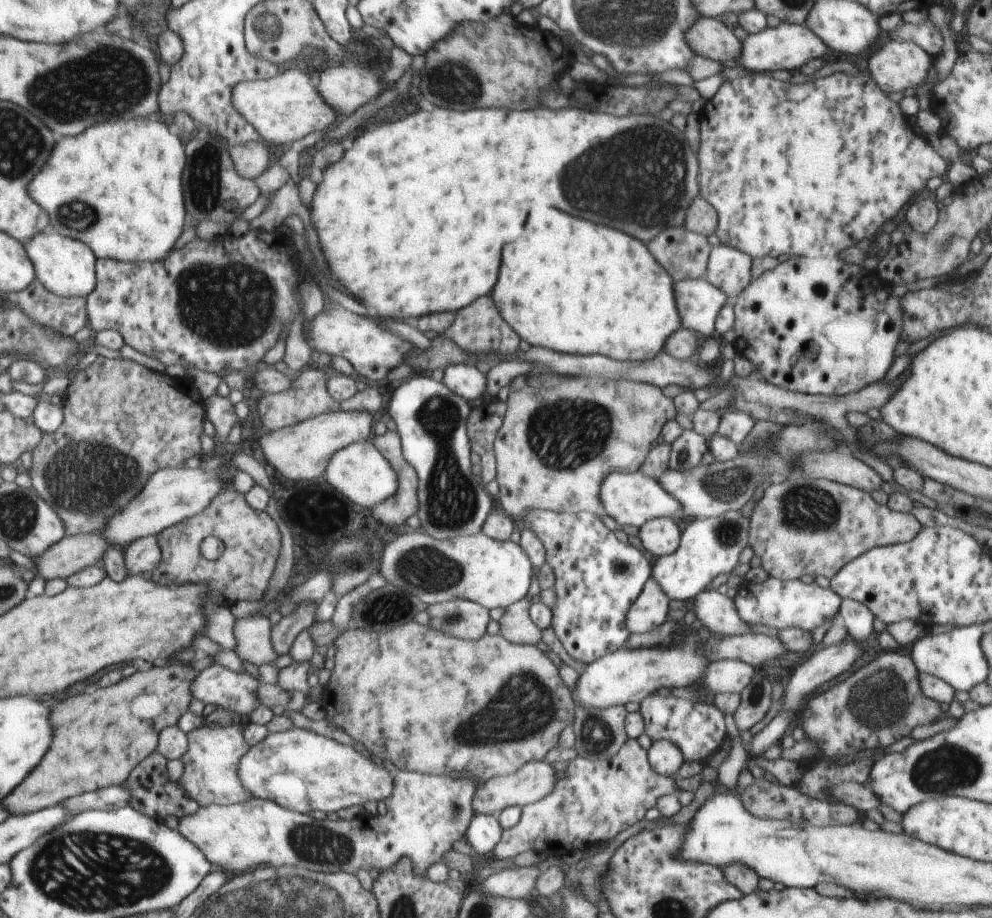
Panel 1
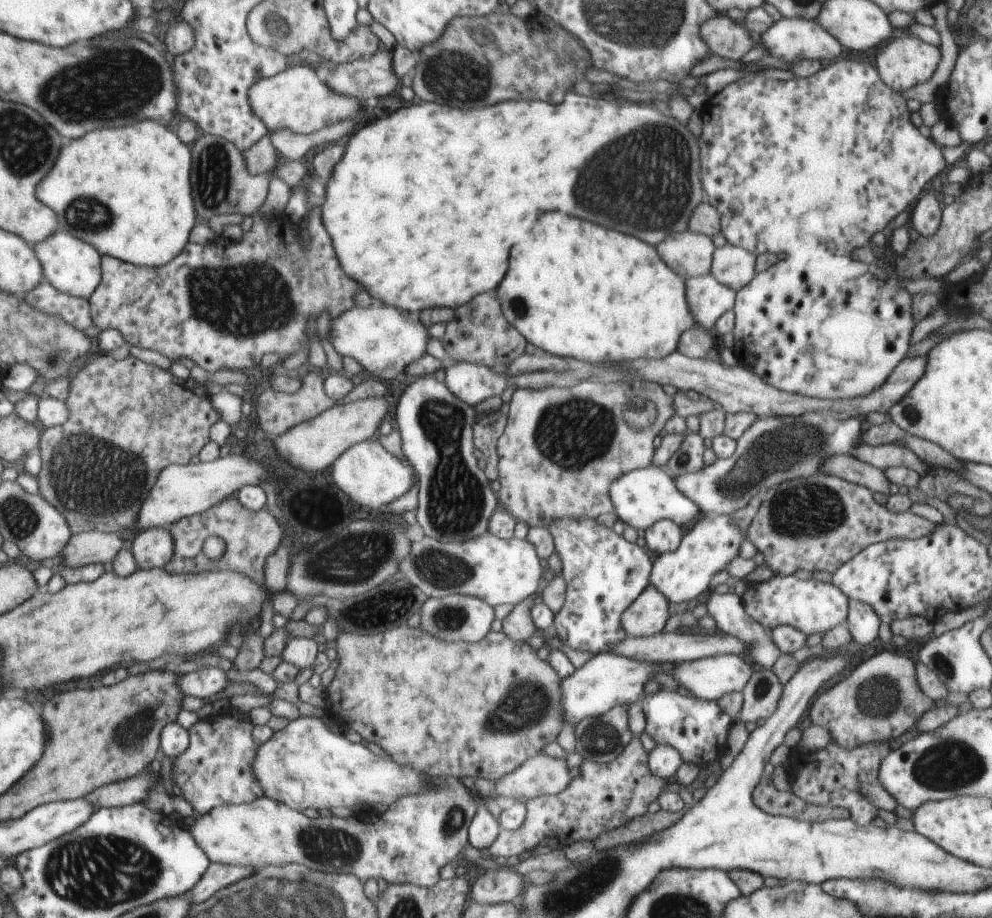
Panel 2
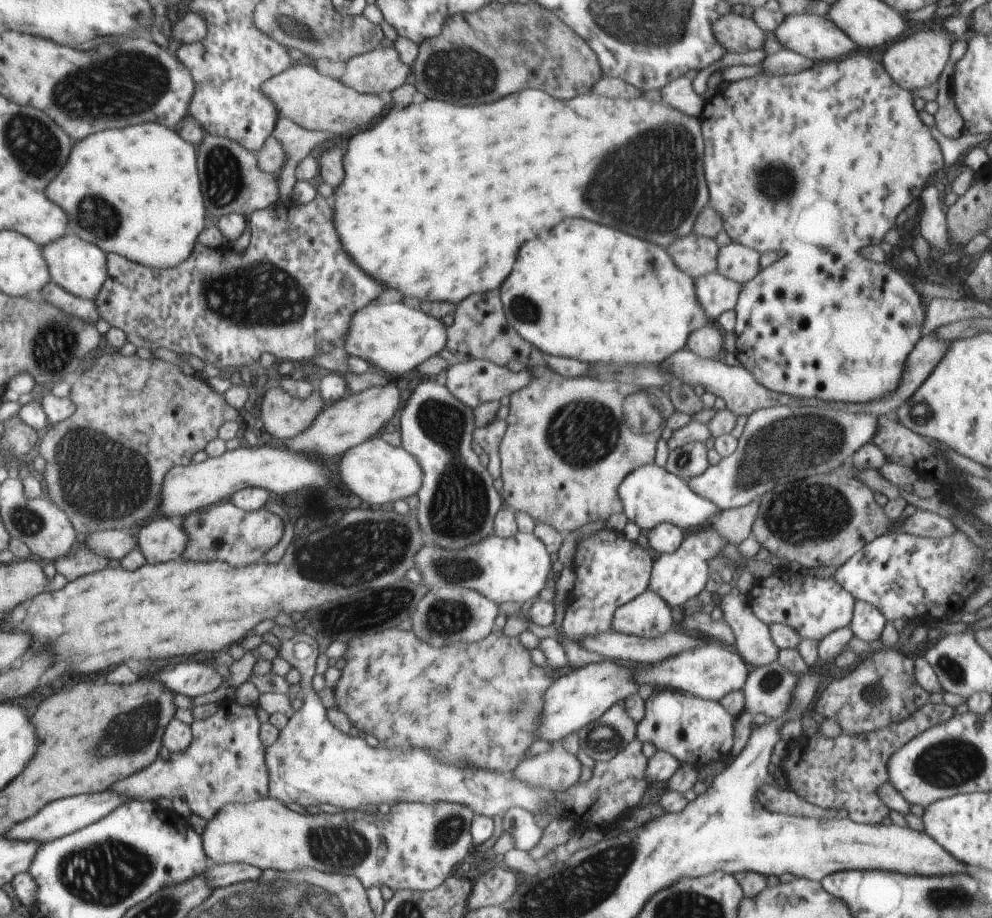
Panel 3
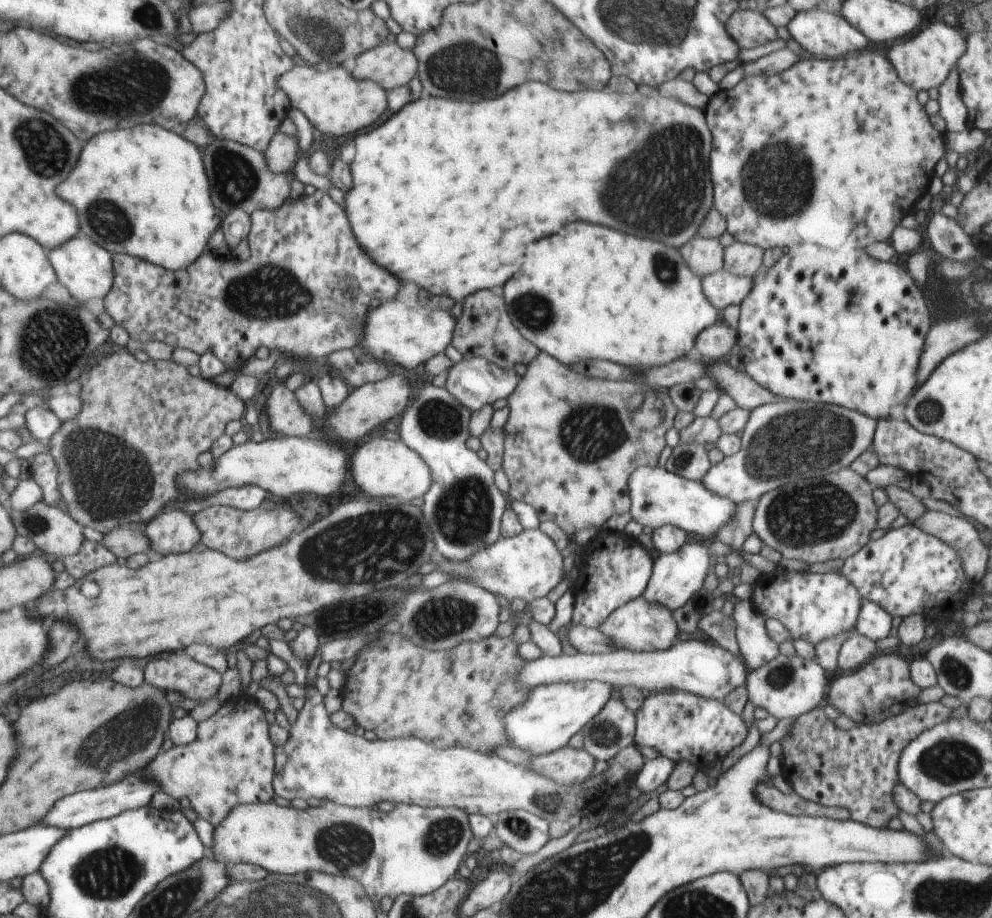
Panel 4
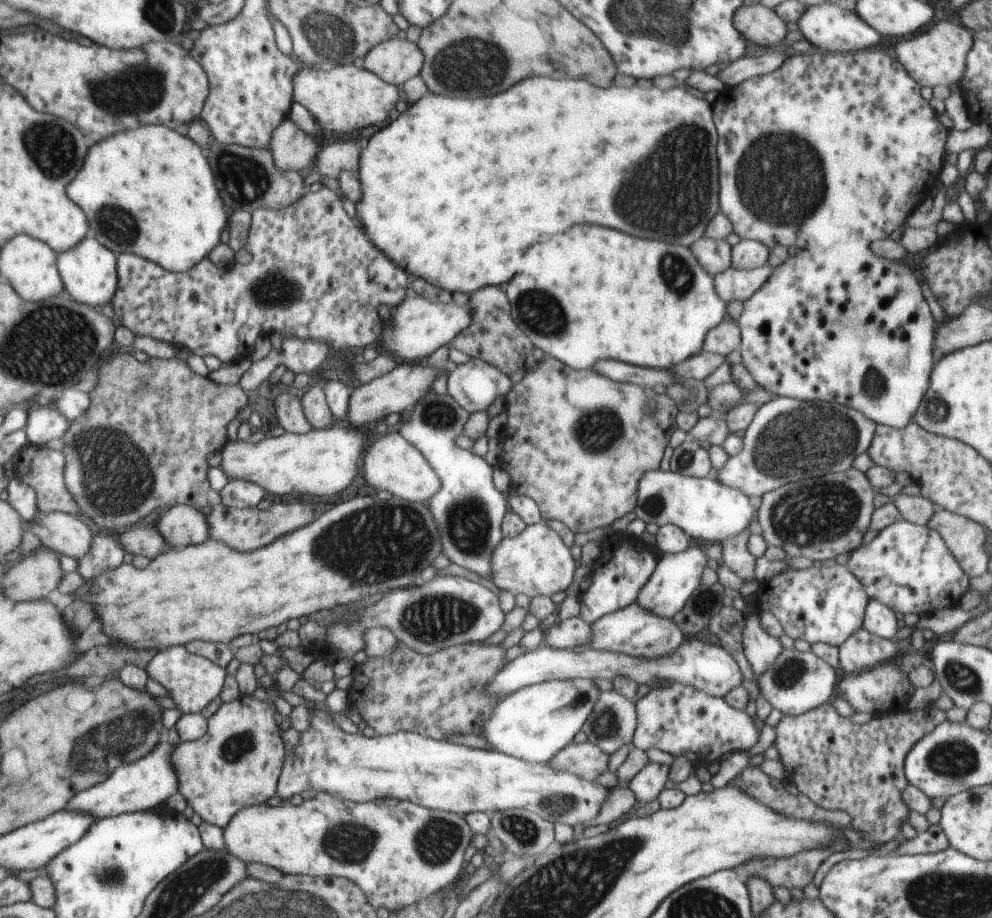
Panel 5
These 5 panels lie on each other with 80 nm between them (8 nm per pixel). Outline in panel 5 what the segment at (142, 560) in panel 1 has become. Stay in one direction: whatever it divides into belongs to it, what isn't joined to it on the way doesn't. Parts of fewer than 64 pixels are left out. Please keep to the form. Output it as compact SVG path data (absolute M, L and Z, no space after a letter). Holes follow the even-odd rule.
M173 505L152 522L163 535L166 548L183 549L209 540L206 516L192 505Z

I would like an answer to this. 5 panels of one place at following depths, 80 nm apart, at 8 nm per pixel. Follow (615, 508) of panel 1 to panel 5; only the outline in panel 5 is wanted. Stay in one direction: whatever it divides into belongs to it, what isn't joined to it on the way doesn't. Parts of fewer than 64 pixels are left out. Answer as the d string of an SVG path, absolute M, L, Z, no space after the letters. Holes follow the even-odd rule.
M662 469L649 470L644 473L637 484L637 501L635 506L637 518L646 524L673 524L681 528L690 539L704 540L711 545L721 543L724 539L735 537L744 529L751 528L756 520L754 506L742 491L732 489L719 483L712 471L707 477L685 477L672 471Z

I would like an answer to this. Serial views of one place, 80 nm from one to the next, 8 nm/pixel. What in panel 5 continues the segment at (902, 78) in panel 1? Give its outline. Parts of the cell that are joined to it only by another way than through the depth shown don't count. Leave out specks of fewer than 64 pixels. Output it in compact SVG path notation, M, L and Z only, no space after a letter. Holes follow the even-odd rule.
M949 19L938 21L914 38L898 42L894 48L896 59L904 70L922 87L949 86L960 83L965 71L965 62L968 51L972 48L974 39L972 31L962 24L950 22Z

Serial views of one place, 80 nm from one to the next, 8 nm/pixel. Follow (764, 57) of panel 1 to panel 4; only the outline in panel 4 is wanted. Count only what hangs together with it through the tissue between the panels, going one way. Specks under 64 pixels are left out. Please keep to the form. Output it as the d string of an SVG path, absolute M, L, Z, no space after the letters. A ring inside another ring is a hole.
M812 9L800 11L791 18L788 29L792 40L795 40L810 56L828 57L837 59L866 48L869 39L849 25L844 17L838 13L823 11L822 9Z

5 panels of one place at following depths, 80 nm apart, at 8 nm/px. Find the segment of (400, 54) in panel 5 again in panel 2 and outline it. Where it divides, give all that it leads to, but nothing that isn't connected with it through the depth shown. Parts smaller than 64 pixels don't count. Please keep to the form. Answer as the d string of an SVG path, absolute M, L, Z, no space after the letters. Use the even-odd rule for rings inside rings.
M377 50L371 57L354 62L333 64L334 71L325 84L333 93L354 97L359 101L378 99L396 90L398 78L392 70L392 53Z

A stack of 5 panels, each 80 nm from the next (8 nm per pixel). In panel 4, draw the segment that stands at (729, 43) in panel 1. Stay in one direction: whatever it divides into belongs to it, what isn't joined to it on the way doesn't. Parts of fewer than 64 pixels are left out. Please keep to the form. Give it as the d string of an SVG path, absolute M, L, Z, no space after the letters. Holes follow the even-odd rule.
M761 8L756 11L736 9L725 22L725 29L742 50L756 48L778 38L775 26L765 19Z

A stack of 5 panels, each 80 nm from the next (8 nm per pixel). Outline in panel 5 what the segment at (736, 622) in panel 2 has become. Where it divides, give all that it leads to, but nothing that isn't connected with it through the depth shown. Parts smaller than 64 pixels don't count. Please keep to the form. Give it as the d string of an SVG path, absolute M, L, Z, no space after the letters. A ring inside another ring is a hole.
M749 614L745 617L741 636L743 651L753 673L757 678L777 659L784 647L779 639L770 636L761 625L759 616Z

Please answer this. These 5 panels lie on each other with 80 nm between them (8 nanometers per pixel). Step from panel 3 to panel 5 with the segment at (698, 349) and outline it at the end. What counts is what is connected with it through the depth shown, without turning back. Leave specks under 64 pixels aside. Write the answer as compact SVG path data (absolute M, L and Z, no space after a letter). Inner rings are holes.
M727 316L718 326L707 332L701 350L704 353L716 353L726 357L730 352L738 350L740 347L741 332L739 324Z

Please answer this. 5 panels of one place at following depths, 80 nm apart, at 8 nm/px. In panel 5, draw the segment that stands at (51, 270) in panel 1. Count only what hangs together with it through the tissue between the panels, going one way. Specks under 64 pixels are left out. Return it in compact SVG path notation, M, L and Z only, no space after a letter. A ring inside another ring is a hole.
M89 235L74 248L57 252L56 256L64 288L72 300L91 307L102 307L111 301L118 284L117 254Z

